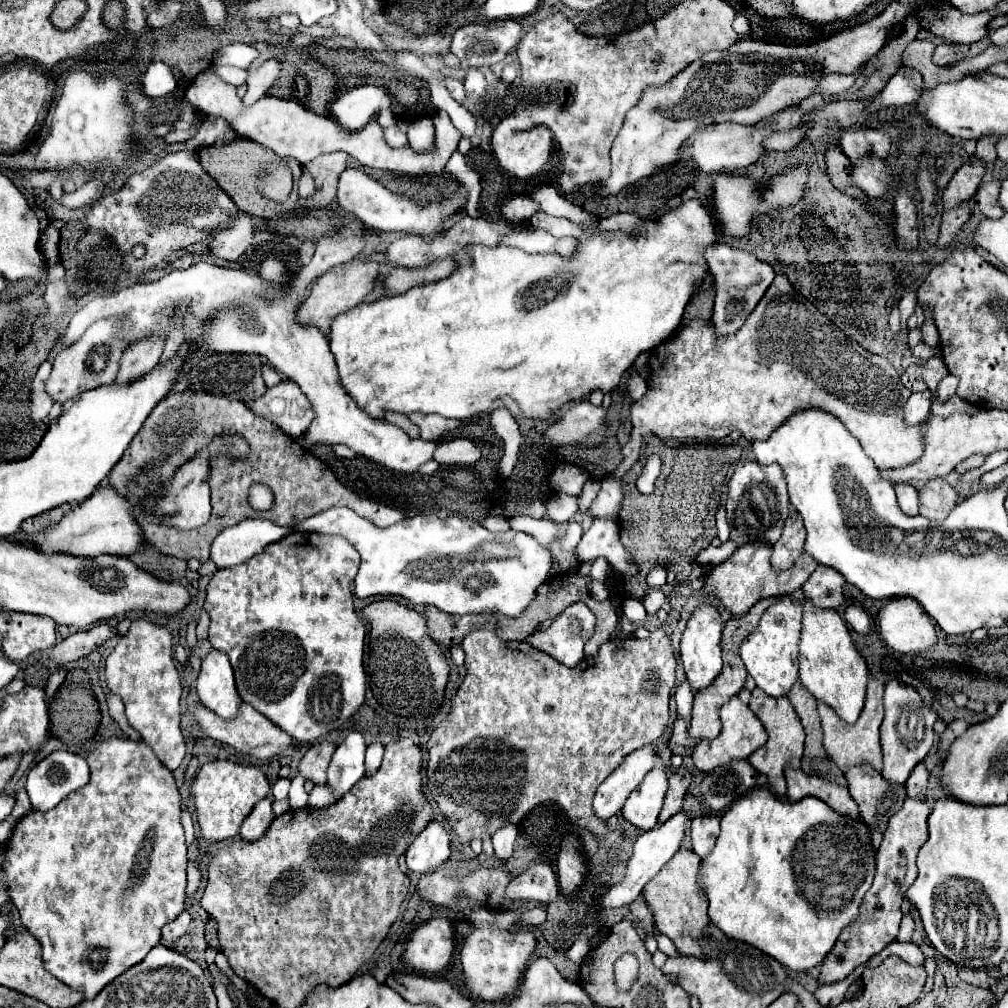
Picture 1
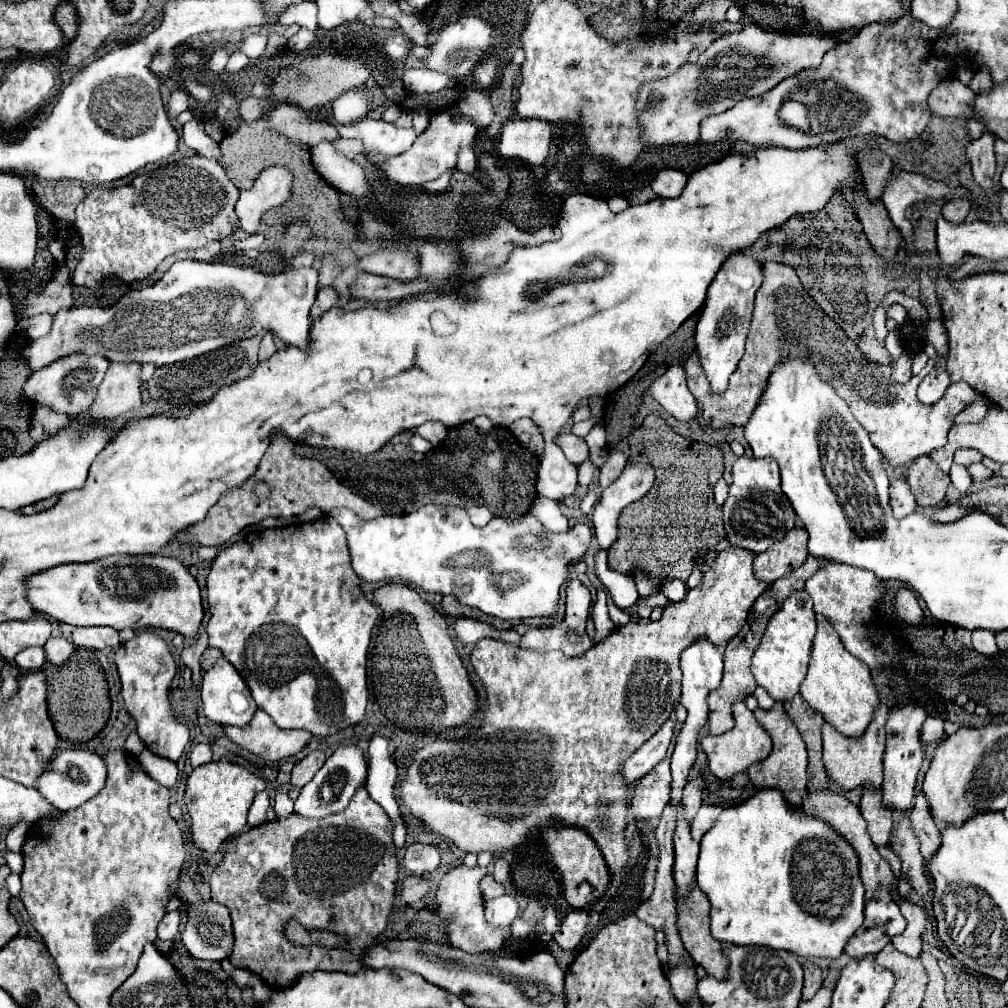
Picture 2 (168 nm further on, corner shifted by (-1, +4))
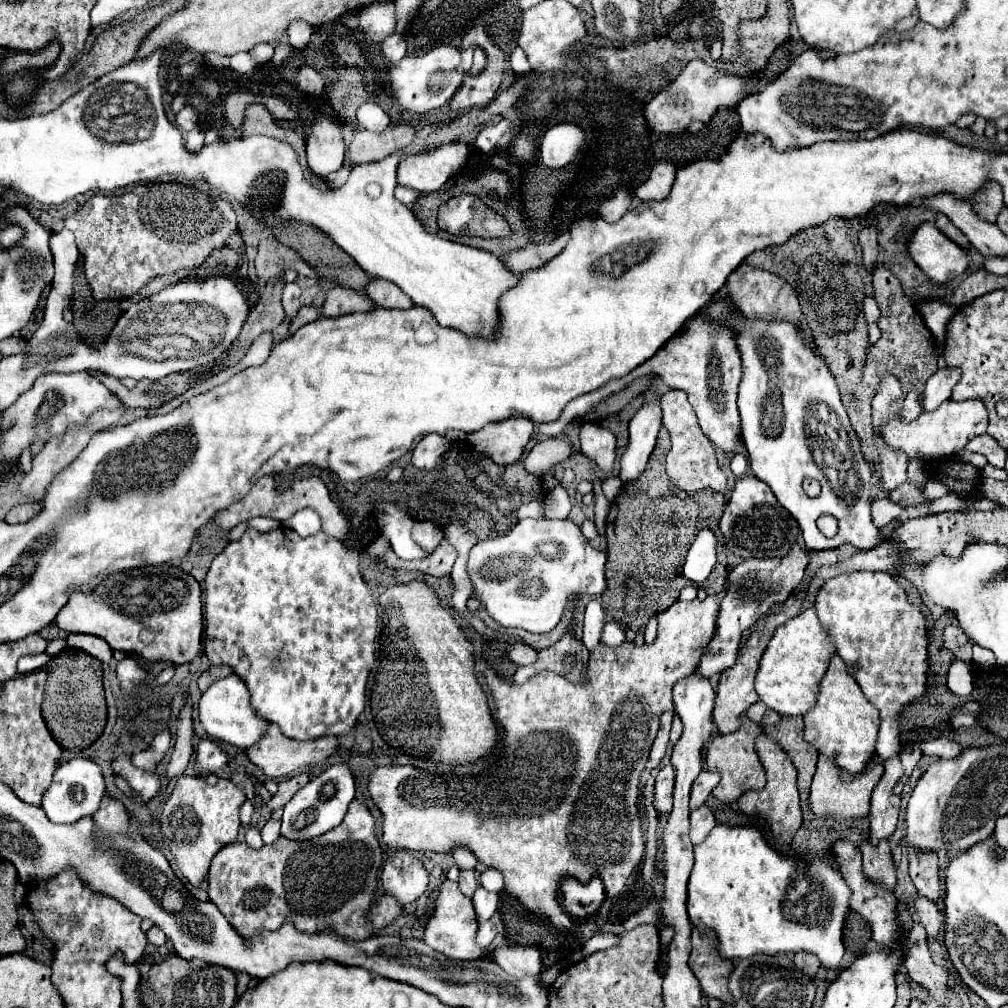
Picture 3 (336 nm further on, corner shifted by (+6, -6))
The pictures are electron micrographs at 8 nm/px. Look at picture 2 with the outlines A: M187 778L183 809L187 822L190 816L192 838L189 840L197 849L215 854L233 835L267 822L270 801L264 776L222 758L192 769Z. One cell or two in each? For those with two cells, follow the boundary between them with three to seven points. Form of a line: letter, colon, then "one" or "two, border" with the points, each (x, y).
A: two, border (264, 791), (260, 791), (253, 798), (248, 808), (246, 815), (247, 827)

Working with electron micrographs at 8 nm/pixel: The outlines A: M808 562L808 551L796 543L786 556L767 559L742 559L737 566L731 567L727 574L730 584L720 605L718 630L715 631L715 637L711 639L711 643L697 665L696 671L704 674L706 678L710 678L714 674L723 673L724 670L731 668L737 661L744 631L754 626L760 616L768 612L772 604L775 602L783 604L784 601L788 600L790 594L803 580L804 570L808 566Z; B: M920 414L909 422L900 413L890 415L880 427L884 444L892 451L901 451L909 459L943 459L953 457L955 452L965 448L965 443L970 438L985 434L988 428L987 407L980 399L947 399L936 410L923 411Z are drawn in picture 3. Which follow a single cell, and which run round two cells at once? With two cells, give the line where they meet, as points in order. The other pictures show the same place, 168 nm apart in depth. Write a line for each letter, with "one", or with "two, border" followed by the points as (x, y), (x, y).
A: one
B: one

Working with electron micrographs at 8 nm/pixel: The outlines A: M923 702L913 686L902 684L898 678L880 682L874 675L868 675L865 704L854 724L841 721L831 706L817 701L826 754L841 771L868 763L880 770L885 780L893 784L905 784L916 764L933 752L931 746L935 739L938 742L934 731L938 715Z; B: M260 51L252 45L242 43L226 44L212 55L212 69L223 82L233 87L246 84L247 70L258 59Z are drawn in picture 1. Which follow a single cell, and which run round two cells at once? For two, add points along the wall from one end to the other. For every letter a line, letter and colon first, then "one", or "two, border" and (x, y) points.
A: two, border (886, 683), (882, 696), (883, 716), (879, 726), (882, 753), (880, 771)
B: two, border (212, 65), (227, 64), (246, 70)

